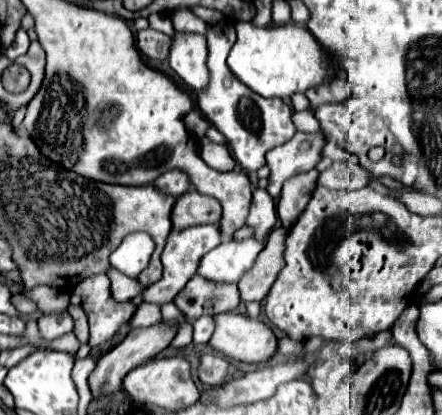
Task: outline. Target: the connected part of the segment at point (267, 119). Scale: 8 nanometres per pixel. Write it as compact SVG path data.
M229 21L213 25L211 33L207 33L207 45L209 45L207 67L211 69L211 85L207 87L207 93L199 93L199 109L209 119L209 123L225 135L239 165L245 171L257 171L265 163L265 153L289 141L297 129L291 121L291 107L283 103L283 99L265 99L257 93L251 93L251 89L247 89L241 81L237 81L233 73L229 73L225 59L233 43L235 43L235 27Z

